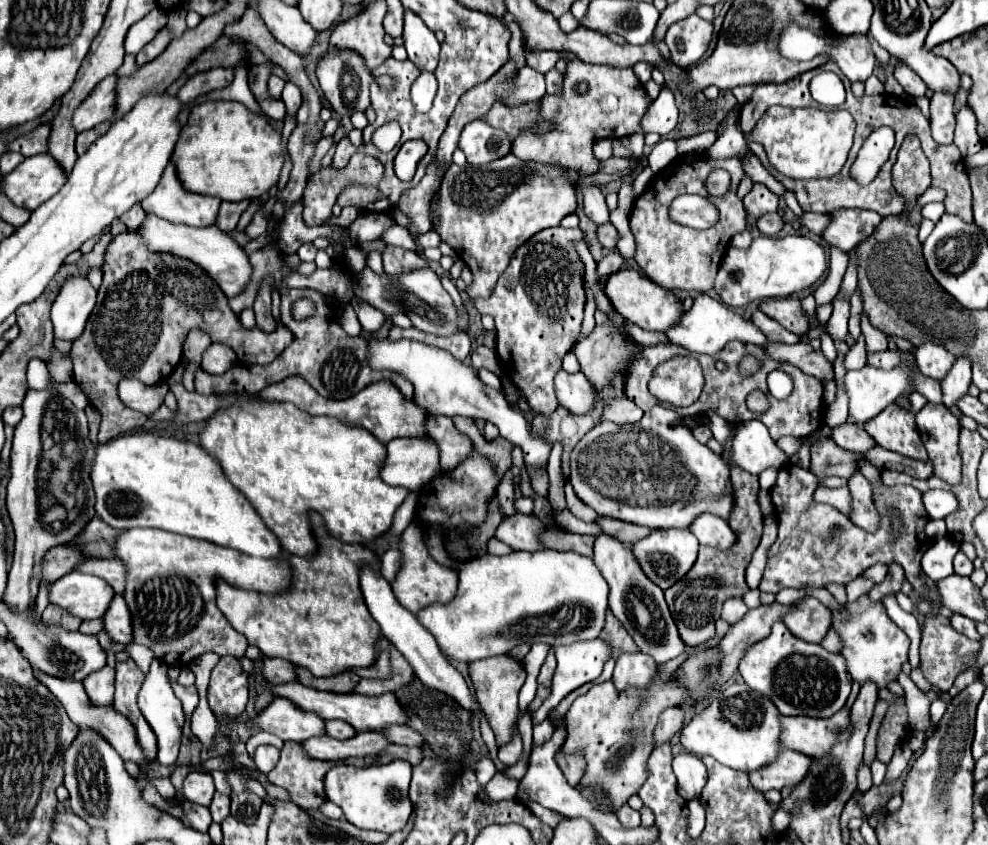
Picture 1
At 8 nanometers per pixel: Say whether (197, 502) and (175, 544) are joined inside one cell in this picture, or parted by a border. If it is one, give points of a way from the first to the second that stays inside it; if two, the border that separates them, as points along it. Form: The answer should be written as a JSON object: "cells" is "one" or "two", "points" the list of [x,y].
{"cells":"two","points":[[153,528],[208,541]]}

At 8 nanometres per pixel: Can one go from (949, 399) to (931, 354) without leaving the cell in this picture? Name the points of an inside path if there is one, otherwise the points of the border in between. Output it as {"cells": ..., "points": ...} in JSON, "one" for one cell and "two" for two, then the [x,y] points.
{"cells":"two","points":[[940,382],[947,376],[948,370],[951,370],[952,362],[956,360],[956,356]]}

